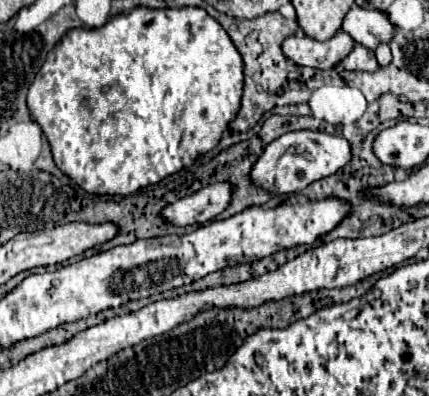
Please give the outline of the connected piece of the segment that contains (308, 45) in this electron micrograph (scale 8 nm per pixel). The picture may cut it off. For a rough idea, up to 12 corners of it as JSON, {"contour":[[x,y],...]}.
{"contour":[[339,30],[319,42],[293,34],[283,52],[299,66],[329,70],[355,46]]}

